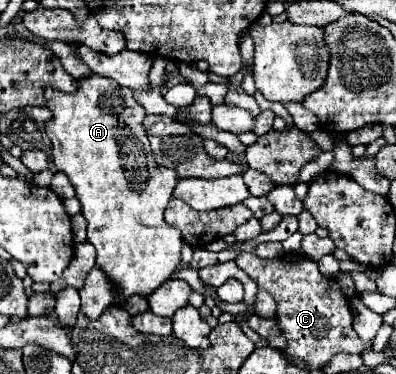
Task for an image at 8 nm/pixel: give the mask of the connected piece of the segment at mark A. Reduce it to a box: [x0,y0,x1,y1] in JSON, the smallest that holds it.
[45,73,183,305]

